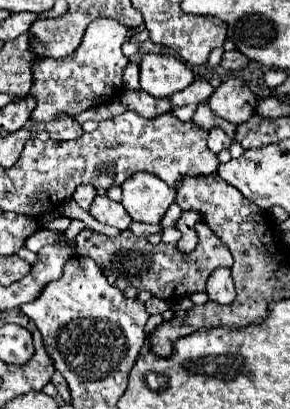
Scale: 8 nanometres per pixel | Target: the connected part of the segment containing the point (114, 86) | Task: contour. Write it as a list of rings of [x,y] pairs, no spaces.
[[[97,18],[89,24],[81,46],[73,56],[67,58],[39,58],[35,64],[35,84],[31,96],[37,98],[37,106],[31,114],[35,122],[49,122],[57,112],[71,112],[71,116],[81,114],[87,108],[93,108],[101,102],[111,100],[123,92],[123,68],[129,64],[129,58],[123,56],[121,46],[133,36],[133,28],[123,26],[113,18]]]

